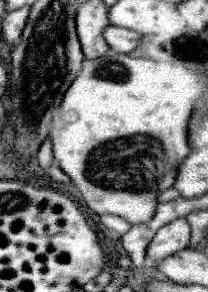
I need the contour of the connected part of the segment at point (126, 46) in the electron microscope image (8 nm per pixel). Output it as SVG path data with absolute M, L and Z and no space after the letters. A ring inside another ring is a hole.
M106 26L104 28L104 40L108 42L110 48L124 52L124 54L130 54L136 50L136 46L140 42L140 34L126 30L126 28L120 28L120 26Z

